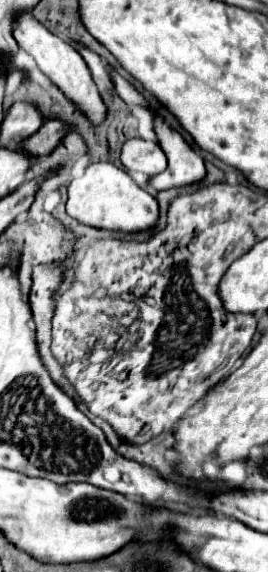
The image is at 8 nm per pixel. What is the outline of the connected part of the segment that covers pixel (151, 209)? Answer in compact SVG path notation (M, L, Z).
M110 162L90 164L80 178L70 182L66 212L68 216L72 216L74 220L82 224L104 228L104 230L114 230L114 232L126 232L126 234L150 230L156 226L160 218L156 198L150 196L140 186L136 186L134 180L122 168Z

